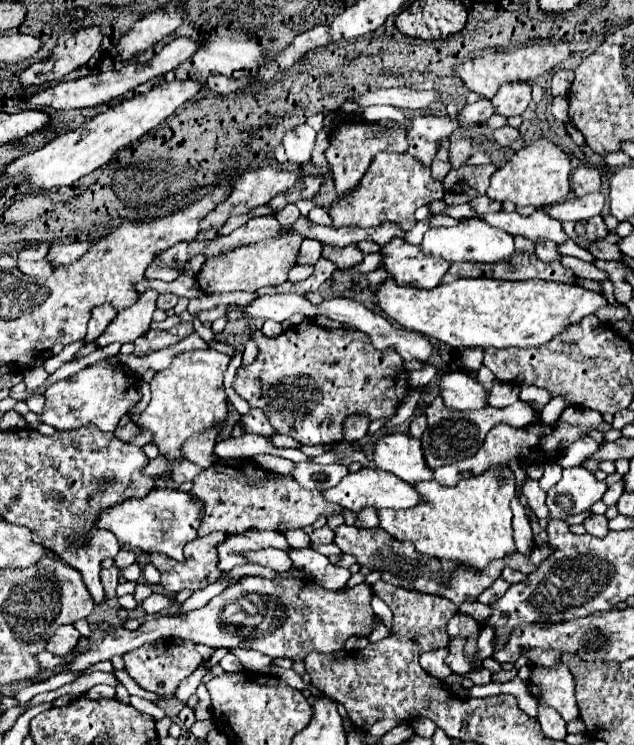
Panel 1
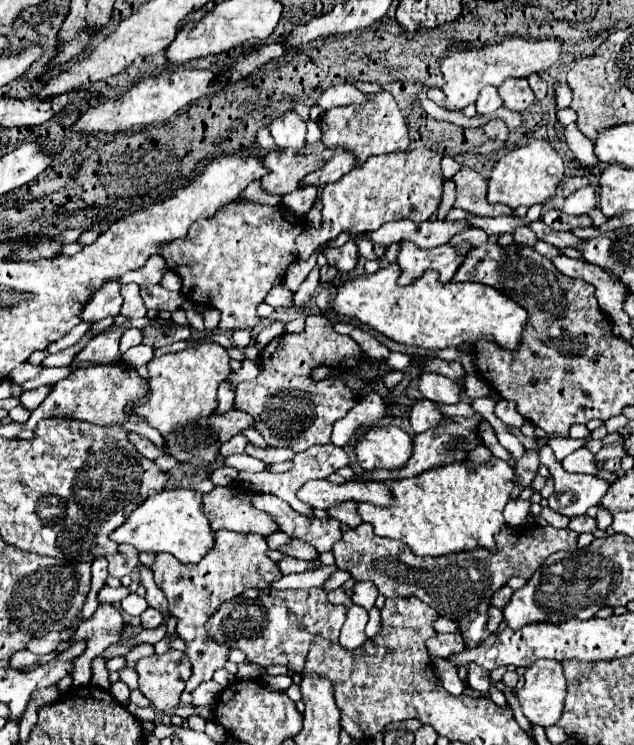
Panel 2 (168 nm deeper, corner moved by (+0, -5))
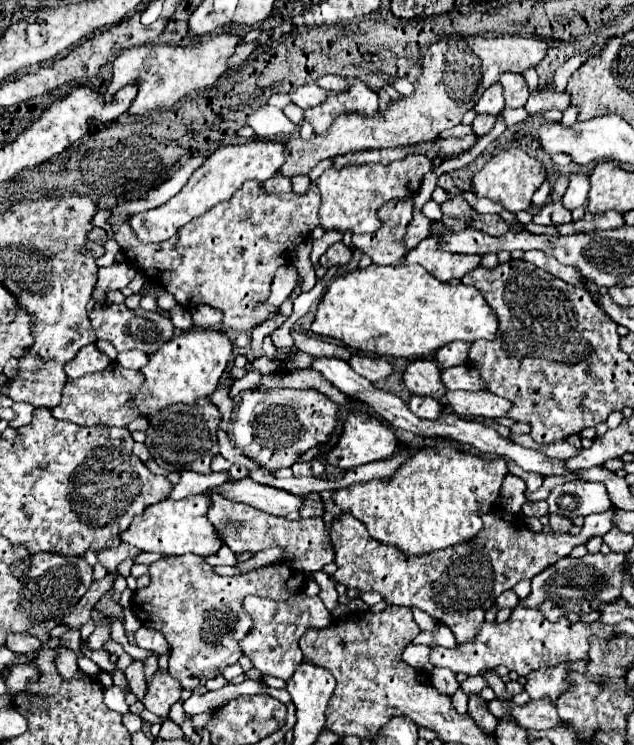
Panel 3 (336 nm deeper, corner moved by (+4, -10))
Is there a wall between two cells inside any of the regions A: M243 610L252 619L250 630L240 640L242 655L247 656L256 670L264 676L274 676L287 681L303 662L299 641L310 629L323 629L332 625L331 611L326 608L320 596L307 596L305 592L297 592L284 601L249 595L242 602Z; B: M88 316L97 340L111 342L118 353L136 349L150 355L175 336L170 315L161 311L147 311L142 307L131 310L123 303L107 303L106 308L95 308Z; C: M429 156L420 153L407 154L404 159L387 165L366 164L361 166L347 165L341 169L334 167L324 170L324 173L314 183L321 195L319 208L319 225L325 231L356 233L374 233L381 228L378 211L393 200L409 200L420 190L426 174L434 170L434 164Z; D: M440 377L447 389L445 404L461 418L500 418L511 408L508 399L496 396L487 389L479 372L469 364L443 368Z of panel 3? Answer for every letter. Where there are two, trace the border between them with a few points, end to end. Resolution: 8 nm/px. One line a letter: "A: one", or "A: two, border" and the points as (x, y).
A: one
B: one
C: one
D: two, border (486, 388), (466, 389), (447, 391)

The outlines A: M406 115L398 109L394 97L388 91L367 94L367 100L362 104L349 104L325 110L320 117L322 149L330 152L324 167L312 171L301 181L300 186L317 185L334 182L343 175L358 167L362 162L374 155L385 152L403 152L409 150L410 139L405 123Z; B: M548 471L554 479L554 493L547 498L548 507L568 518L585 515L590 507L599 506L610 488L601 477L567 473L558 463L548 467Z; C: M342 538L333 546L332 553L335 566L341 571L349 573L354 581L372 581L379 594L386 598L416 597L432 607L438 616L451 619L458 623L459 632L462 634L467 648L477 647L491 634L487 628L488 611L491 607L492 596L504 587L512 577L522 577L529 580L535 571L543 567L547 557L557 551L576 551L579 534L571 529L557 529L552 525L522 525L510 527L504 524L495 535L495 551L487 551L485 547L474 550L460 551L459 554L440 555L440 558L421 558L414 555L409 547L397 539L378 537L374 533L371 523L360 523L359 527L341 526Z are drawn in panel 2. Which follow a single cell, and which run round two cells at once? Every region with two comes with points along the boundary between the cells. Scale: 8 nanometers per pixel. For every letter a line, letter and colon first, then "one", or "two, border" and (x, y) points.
A: two, border (331, 153), (339, 147), (343, 148), (351, 152), (359, 163)
B: one
C: one

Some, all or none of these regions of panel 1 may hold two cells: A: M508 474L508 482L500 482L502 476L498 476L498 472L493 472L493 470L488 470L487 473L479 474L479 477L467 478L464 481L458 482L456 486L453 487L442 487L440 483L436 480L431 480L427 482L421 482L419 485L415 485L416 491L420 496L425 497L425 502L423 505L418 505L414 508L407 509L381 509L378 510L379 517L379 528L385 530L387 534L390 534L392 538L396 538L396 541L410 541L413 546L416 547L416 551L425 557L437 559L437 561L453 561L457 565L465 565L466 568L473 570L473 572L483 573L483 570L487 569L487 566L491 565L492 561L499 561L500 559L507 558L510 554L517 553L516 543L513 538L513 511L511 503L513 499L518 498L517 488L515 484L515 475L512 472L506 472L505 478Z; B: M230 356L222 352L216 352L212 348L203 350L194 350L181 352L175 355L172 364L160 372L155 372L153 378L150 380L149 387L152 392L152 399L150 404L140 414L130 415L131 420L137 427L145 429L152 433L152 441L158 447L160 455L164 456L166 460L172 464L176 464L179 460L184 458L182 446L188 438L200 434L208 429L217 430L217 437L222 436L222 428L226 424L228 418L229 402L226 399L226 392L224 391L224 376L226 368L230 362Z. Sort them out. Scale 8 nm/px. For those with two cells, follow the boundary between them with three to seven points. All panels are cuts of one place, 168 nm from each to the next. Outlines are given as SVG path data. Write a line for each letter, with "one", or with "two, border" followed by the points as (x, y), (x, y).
A: one
B: one

